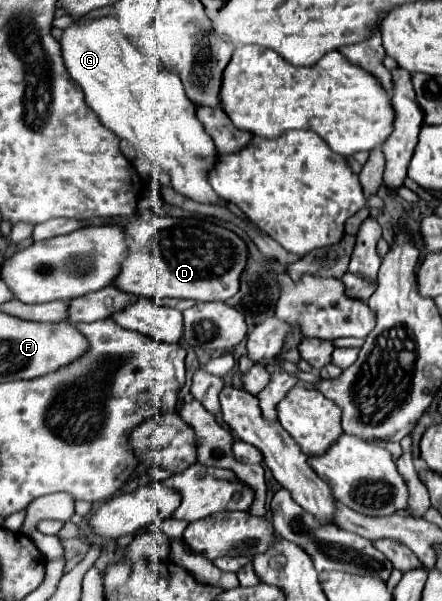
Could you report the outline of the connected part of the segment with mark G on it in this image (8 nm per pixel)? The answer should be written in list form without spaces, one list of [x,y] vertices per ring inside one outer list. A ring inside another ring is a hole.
[[[74,17],[62,31],[60,45],[68,73],[82,87],[88,107],[110,131],[132,143],[138,155],[168,171],[172,187],[178,193],[200,203],[222,205],[210,183],[206,183],[206,171],[218,155],[216,147],[202,123],[198,123],[194,103],[186,97],[178,75],[148,57],[142,47],[130,43],[114,17],[96,17],[90,21]],[[172,159],[182,159],[182,163]]]

